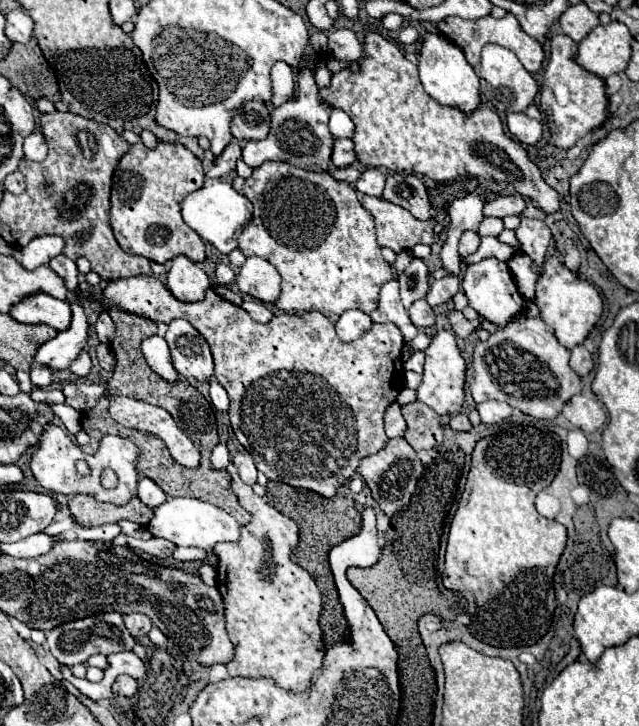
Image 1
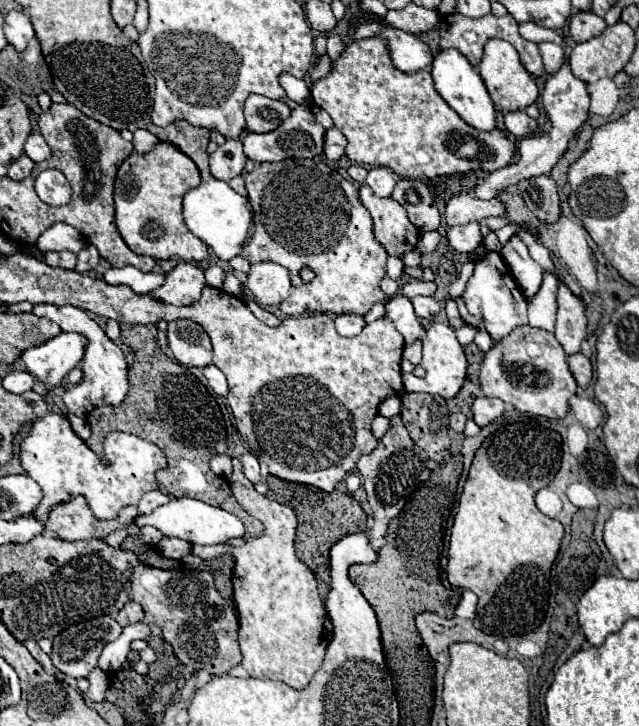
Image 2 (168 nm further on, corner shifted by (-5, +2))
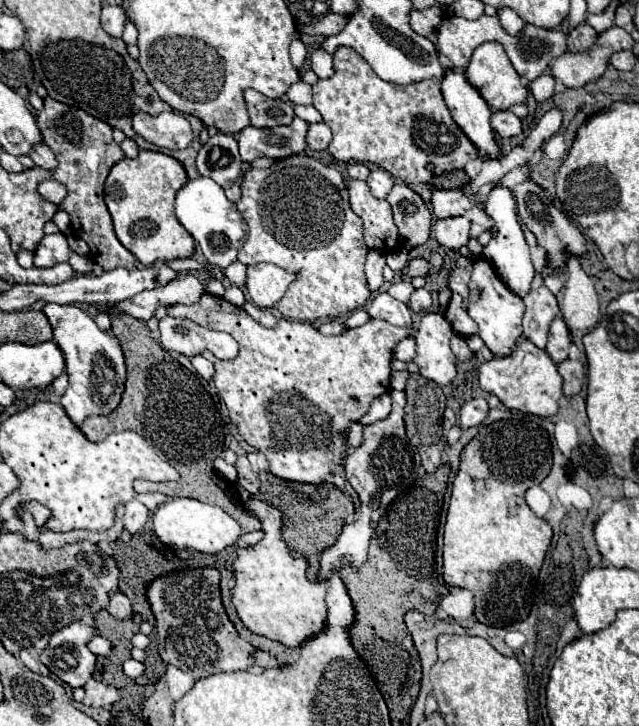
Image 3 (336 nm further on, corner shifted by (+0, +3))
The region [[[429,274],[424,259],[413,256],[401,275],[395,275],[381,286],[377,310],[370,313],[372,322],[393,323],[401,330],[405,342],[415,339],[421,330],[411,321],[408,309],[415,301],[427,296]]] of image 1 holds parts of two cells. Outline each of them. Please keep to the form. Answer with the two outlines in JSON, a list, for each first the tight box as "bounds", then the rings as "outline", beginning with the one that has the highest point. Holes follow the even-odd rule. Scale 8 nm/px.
[{"bounds":[395,256,430,309],"outline":[[[413,256],[409,266],[401,273],[395,275],[400,286],[400,297],[405,309],[413,305],[419,299],[425,299],[430,289],[429,287],[429,268],[424,259]]]},{"bounds":[370,277,421,342],"outline":[[[396,277],[381,286],[377,310],[370,313],[370,316],[374,323],[395,324],[401,330],[405,342],[415,339],[421,332],[420,328],[411,321],[408,310],[402,304],[400,286]]]}]

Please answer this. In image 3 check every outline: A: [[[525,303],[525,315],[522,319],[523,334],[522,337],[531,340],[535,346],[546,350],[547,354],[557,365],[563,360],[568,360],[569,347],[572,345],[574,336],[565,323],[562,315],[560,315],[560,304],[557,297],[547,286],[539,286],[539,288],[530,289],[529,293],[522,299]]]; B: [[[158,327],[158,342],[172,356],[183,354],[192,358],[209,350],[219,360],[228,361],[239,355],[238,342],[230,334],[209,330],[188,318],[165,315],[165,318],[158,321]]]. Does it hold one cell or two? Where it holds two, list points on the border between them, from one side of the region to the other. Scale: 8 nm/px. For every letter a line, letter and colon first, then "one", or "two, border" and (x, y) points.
A: two, border (559, 315), (550, 322), (544, 348)
B: one

